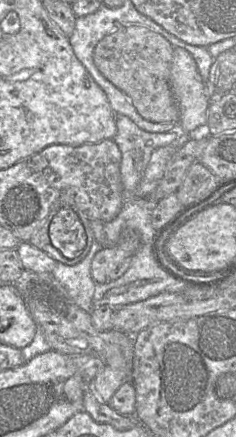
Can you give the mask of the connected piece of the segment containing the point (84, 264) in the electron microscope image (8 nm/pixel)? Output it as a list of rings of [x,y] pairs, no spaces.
[[[94,241],[86,257],[75,265],[58,262],[52,275],[64,286],[69,296],[81,309],[93,310],[93,295],[96,282],[91,275],[91,263],[102,244]]]

